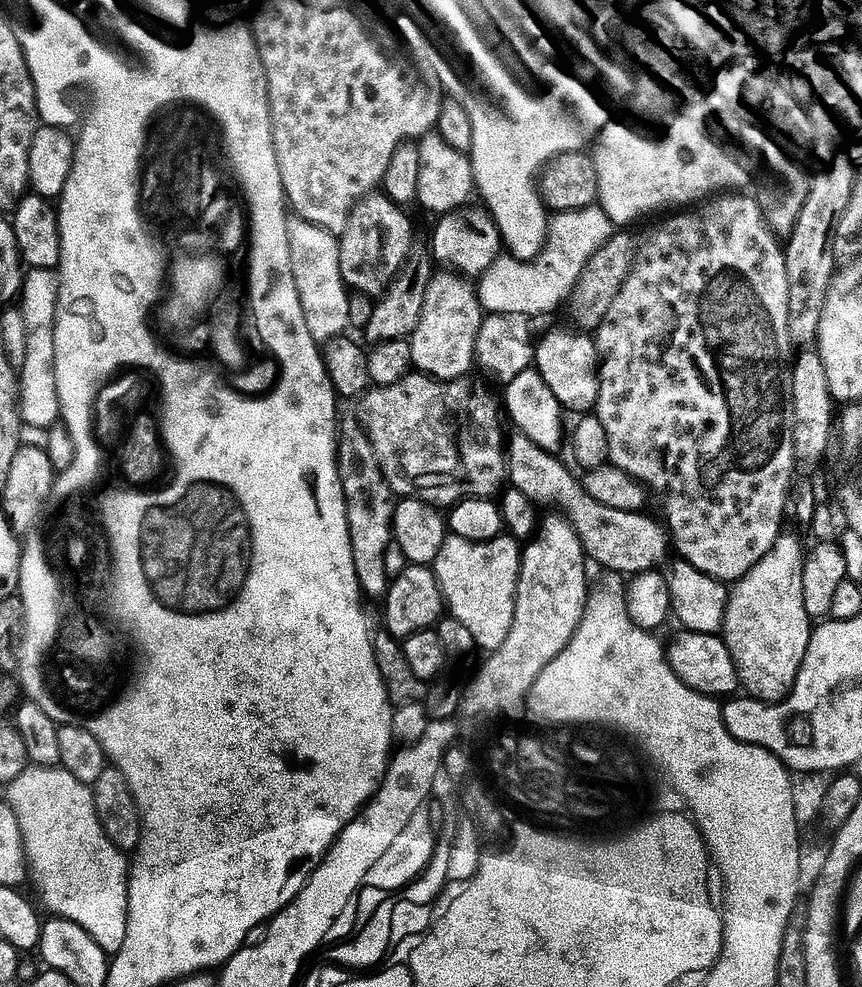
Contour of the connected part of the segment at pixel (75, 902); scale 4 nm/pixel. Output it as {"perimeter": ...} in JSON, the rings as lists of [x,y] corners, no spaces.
{"perimeter":[[[30,766],[13,784],[7,785],[6,792],[6,800],[21,826],[30,884],[40,891],[39,903],[44,903],[53,917],[77,923],[107,954],[119,952],[122,942],[126,942],[130,860],[104,832],[96,813],[91,787],[78,782],[74,774],[65,772],[61,767]]]}

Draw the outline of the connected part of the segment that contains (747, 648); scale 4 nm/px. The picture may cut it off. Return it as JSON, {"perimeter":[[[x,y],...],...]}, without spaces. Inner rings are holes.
{"perimeter":[[[781,531],[770,554],[766,554],[750,574],[731,585],[722,629],[743,691],[748,691],[745,693],[751,699],[764,700],[767,704],[779,704],[791,697],[814,627],[803,601],[806,547],[788,531]]]}

